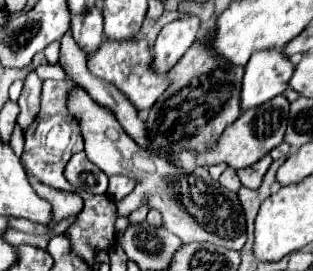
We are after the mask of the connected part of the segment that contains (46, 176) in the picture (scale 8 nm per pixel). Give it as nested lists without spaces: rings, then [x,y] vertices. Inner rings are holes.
[[[46,80],[44,82],[44,88],[42,88],[41,92],[41,104],[40,104],[40,114],[38,114],[38,118],[34,120],[34,124],[26,130],[26,144],[24,144],[24,154],[22,154],[22,162],[24,162],[24,166],[26,166],[26,172],[30,174],[30,176],[36,176],[40,182],[44,182],[44,184],[48,184],[48,186],[54,186],[54,188],[58,188],[58,190],[70,190],[70,192],[76,192],[74,188],[72,188],[72,184],[64,178],[64,164],[70,160],[70,156],[74,154],[74,152],[80,152],[82,148],[84,148],[84,138],[82,138],[82,132],[80,132],[80,122],[70,114],[70,110],[68,110],[68,94],[70,94],[70,90],[72,90],[74,86],[72,86],[72,82],[68,82],[68,80],[60,80],[60,82],[56,82],[56,80]],[[72,118],[74,118],[74,150],[72,150]]]

